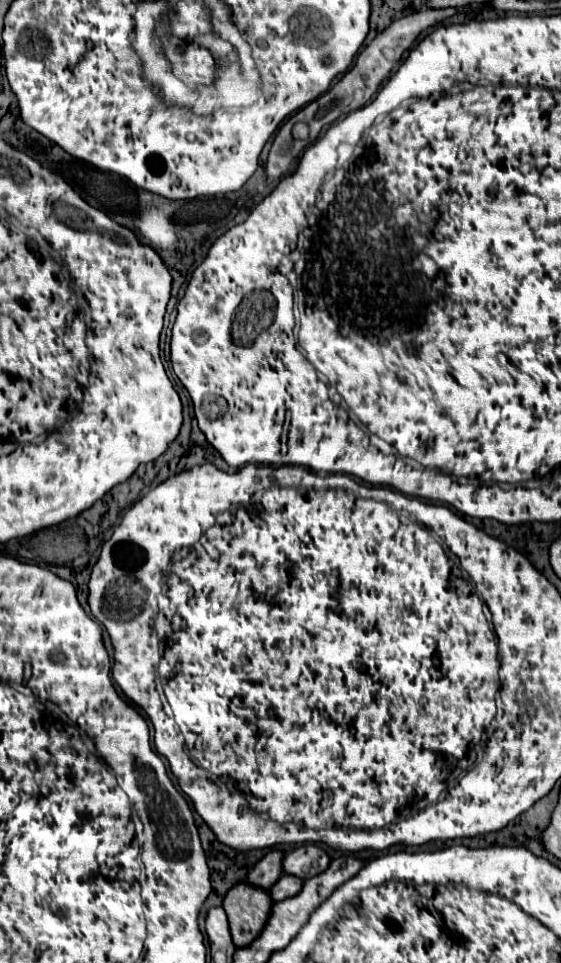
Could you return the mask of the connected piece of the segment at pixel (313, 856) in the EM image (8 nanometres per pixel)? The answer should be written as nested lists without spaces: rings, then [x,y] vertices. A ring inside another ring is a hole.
[[[299,845],[285,855],[285,873],[301,875],[301,879],[315,877],[327,869],[331,857],[317,845]]]

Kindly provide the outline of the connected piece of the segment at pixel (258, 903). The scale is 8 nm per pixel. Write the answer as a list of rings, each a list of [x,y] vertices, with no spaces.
[[[241,881],[227,891],[223,909],[229,917],[233,943],[237,943],[237,947],[249,945],[261,933],[271,905],[273,899],[269,891],[247,881]]]

